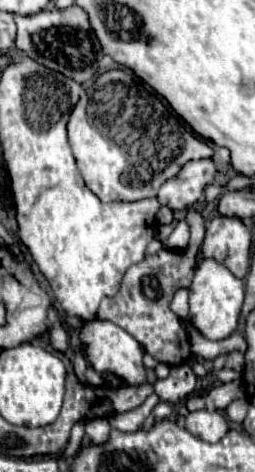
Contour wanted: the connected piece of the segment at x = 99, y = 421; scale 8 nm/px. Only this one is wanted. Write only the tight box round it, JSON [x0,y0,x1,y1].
[86,418,110,444]

